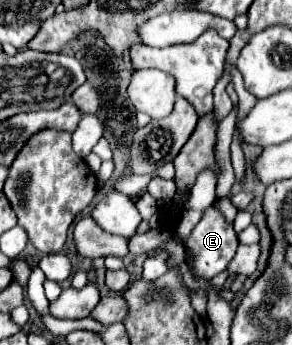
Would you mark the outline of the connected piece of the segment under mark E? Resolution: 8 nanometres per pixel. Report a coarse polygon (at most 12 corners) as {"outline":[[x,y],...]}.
{"outline":[[207,209],[185,247],[193,273],[211,279],[227,269],[237,233]]}

